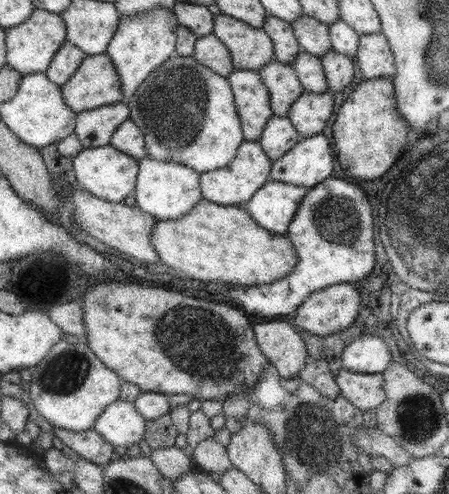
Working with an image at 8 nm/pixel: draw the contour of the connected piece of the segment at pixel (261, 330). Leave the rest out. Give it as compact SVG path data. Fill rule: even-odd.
M264 322L253 330L260 350L281 378L295 378L310 360L304 340L292 324Z

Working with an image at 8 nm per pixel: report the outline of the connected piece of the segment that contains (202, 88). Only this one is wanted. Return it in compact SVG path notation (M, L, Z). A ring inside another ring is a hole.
M174 54L150 72L150 76L138 86L138 90L126 100L126 103L131 111L130 119L144 133L148 156L156 160L184 164L200 174L227 167L236 157L244 140L230 81L227 77L201 65L194 55L183 57Z

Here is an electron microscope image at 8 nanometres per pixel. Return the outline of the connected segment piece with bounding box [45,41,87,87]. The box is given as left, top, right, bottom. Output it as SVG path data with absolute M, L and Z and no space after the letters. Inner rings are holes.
M66 41L52 58L46 76L58 86L62 86L74 76L87 54L75 44Z

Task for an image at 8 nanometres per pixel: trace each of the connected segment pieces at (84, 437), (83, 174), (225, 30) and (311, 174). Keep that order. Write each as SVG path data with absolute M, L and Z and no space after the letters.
M52 425L54 436L60 438L64 446L77 452L81 459L106 467L112 461L114 447L96 429L74 432Z
M106 146L83 148L80 153L73 157L73 169L77 182L82 189L90 191L108 202L122 203L128 194L135 192L136 181L139 171L139 159L114 148Z
M220 12L214 17L213 33L228 47L235 69L257 71L275 60L274 43L263 28L252 28L245 22Z
M324 134L302 137L272 163L271 180L314 188L334 172L335 148Z

